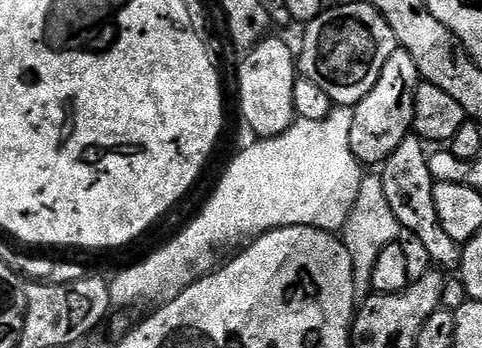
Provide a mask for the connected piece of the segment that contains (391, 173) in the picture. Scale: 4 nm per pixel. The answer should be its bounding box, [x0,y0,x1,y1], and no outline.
[381,134,461,270]

